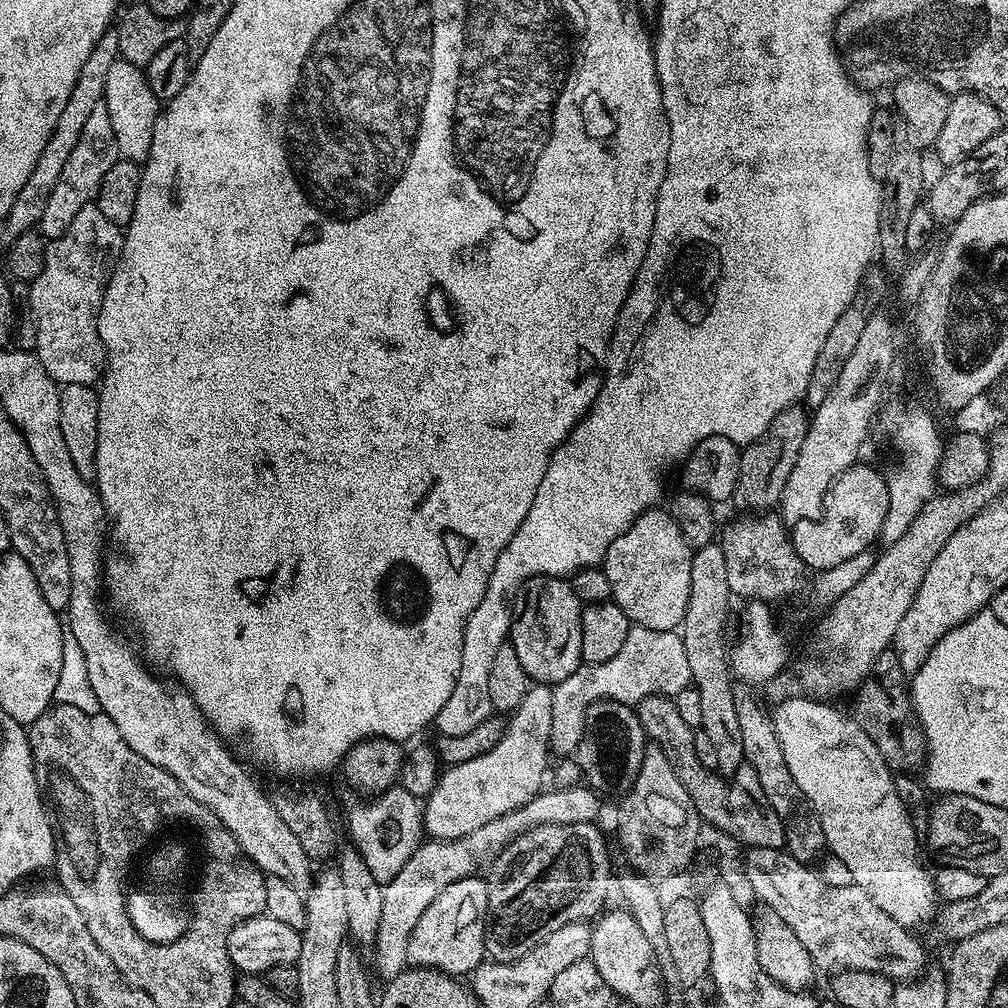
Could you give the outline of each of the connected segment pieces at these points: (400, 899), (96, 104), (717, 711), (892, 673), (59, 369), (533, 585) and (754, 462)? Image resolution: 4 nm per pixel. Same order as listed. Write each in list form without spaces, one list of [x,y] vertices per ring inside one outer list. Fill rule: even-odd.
[[[587,786],[541,790],[521,808],[510,810],[457,840],[425,839],[420,848],[410,854],[406,866],[402,866],[402,870],[398,870],[398,874],[394,874],[392,881],[382,890],[382,922],[378,922],[374,949],[376,968],[384,975],[383,979],[393,980],[409,967],[406,946],[410,942],[410,934],[414,934],[414,926],[418,926],[418,918],[422,918],[426,906],[430,906],[430,902],[434,902],[434,898],[450,886],[450,882],[458,882],[487,869],[496,856],[502,854],[505,846],[534,826],[593,823],[600,812],[600,803],[601,797]]]
[[[114,30],[104,32],[102,38],[98,38],[94,50],[90,50],[90,58],[86,58],[78,79],[74,81],[74,90],[70,90],[66,106],[62,106],[62,115],[58,118],[58,126],[54,126],[54,134],[50,134],[50,142],[46,142],[42,154],[38,154],[38,163],[34,165],[34,170],[30,170],[30,178],[26,178],[22,190],[18,190],[18,198],[14,198],[14,206],[10,206],[8,217],[2,222],[5,241],[18,238],[18,234],[23,232],[31,232],[39,225],[42,210],[46,210],[46,202],[50,202],[50,194],[54,194],[54,182],[58,182],[62,175],[62,166],[66,166],[74,146],[78,146],[78,138],[82,138],[82,130],[86,130],[90,114],[101,107],[106,77],[119,54],[118,34]]]
[[[711,542],[697,547],[690,566],[690,602],[686,606],[682,639],[686,662],[690,662],[692,684],[701,698],[702,720],[700,728],[714,741],[718,758],[715,771],[725,778],[745,763],[742,750],[742,726],[738,726],[738,710],[734,710],[734,677],[730,671],[730,652],[724,649],[724,627],[728,624],[728,600],[733,599],[726,582],[726,558],[719,543]]]
[[[881,658],[874,661],[868,671],[868,677],[855,689],[850,707],[853,720],[866,730],[870,742],[878,746],[882,758],[896,774],[916,774],[925,767],[927,759],[927,744],[920,722],[916,718],[916,710],[912,706],[909,685],[906,683],[906,673],[899,663],[892,658]]]
[[[96,203],[82,206],[74,222],[57,240],[51,241],[44,249],[42,274],[31,281],[28,300],[32,303],[30,314],[36,319],[36,357],[46,366],[46,374],[57,384],[90,384],[95,385],[101,379],[106,367],[104,343],[100,340],[96,319],[100,313],[100,303],[104,297],[104,287],[108,285],[113,267],[124,246],[124,232],[121,225],[110,222],[98,210]]]
[[[559,575],[532,576],[525,582],[514,604],[514,615],[510,621],[510,643],[518,654],[529,681],[551,686],[570,678],[582,663],[582,605],[574,594],[567,579],[559,580]]]
[[[793,406],[782,410],[768,427],[768,434],[741,451],[738,482],[732,495],[738,507],[749,508],[747,511],[752,514],[764,514],[779,505],[782,490],[786,490],[786,478],[790,478],[790,470],[794,470],[798,462],[798,454],[802,451],[802,442],[810,423],[809,413],[801,408]]]

